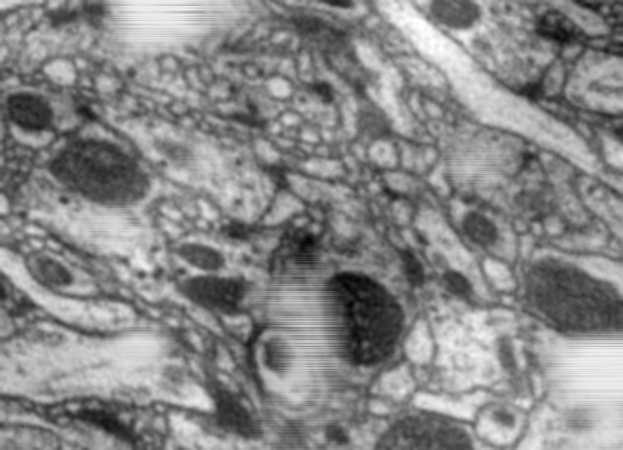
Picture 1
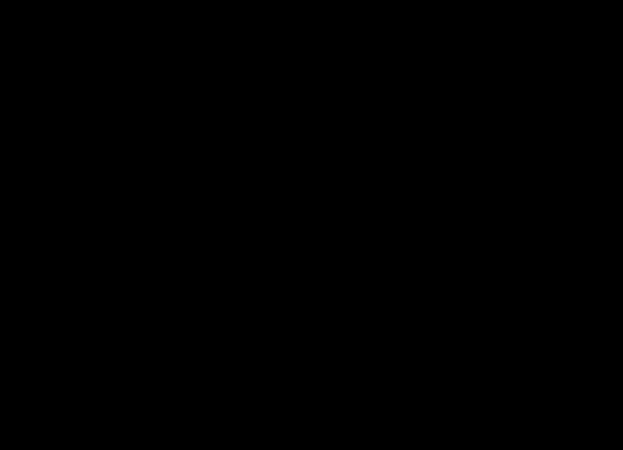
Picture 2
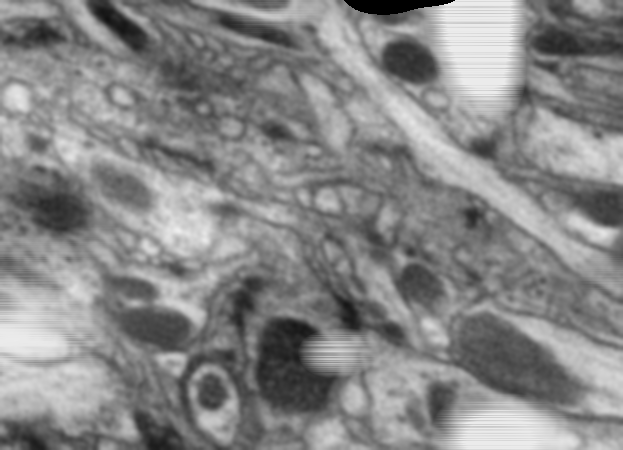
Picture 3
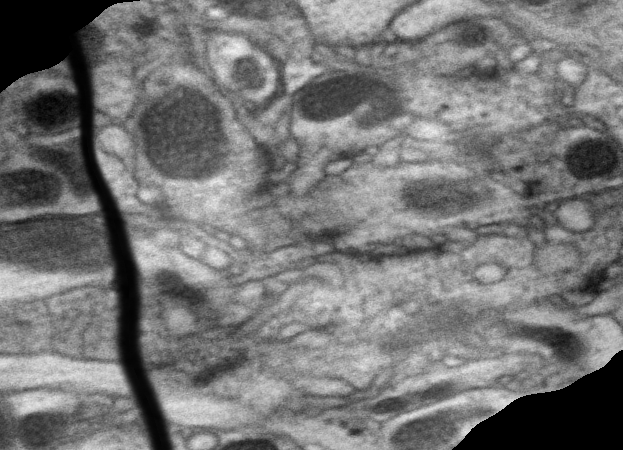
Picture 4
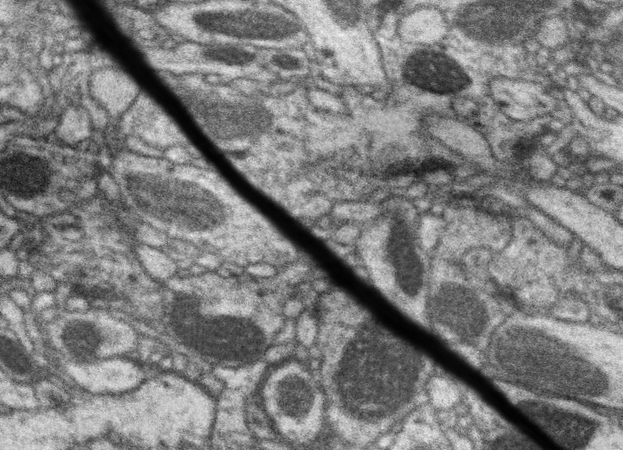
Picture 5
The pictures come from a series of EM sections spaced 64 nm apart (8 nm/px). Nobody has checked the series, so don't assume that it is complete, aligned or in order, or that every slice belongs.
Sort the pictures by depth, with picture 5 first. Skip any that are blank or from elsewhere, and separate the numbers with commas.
5, 4, 3, 1

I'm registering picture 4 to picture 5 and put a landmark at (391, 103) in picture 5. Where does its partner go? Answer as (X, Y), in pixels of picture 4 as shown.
(272, 414)

